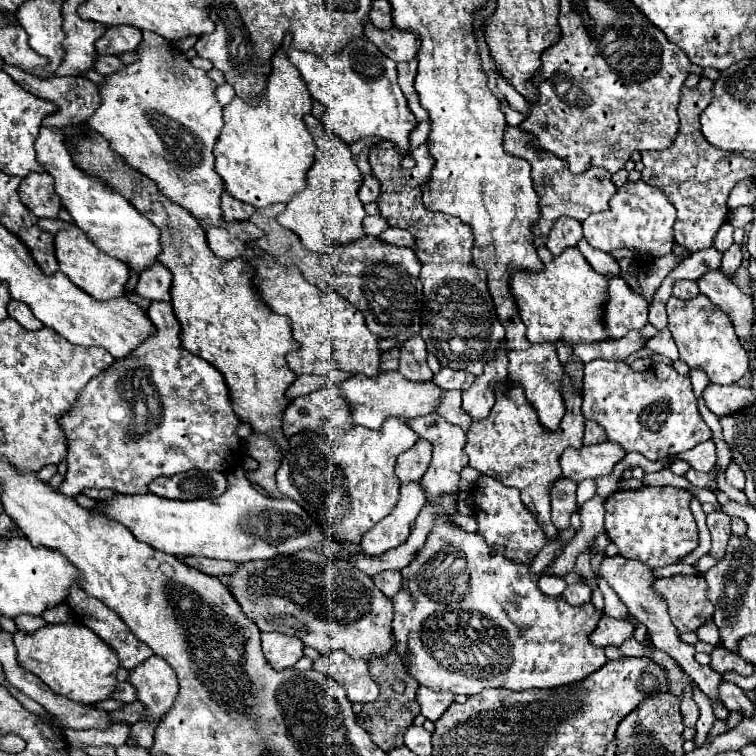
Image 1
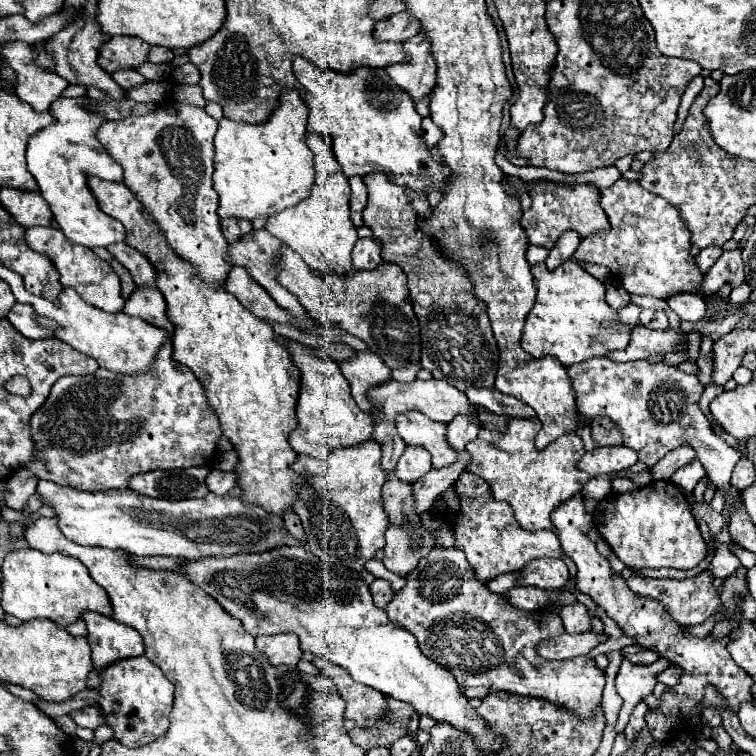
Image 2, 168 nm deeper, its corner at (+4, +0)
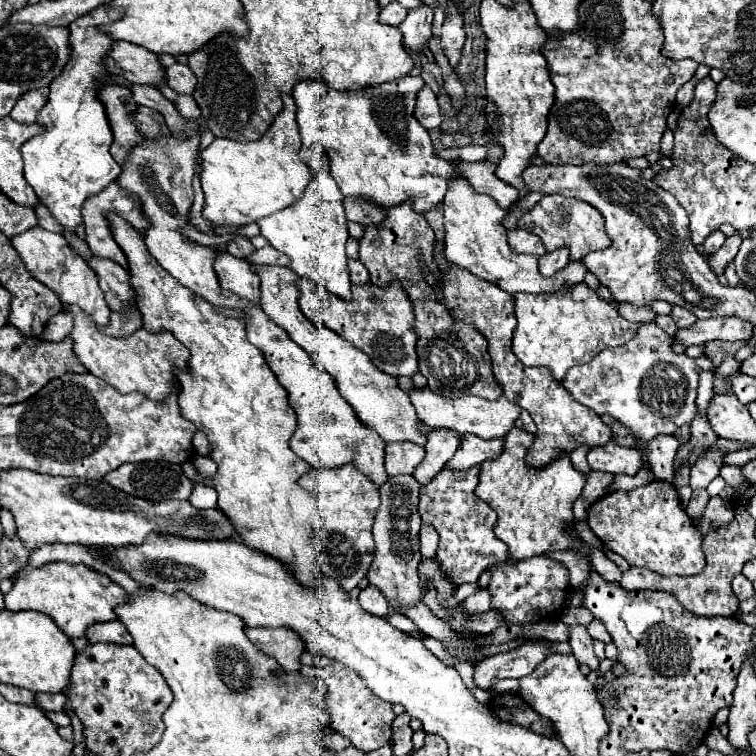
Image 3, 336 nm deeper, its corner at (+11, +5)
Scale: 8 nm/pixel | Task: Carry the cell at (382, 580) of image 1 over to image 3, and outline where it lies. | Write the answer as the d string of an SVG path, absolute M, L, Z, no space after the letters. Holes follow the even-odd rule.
M366 587L364 591L360 591L358 595L358 603L364 611L368 611L370 615L386 615L388 613L388 603L384 599L384 595L380 595L380 591L376 591L376 587Z

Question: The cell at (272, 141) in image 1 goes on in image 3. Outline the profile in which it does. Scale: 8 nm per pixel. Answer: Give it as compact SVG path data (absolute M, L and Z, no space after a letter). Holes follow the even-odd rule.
M284 95L284 109L264 133L264 139L252 143L214 139L200 155L200 179L204 189L202 217L218 227L240 227L296 203L312 179L312 171L300 161L298 149L300 135L296 125L296 105L290 95Z

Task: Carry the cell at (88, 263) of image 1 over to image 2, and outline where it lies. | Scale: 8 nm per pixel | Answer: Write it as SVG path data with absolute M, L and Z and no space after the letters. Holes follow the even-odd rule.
M33 226L27 230L27 242L33 250L47 254L51 258L51 262L55 264L57 272L59 272L59 280L61 286L69 286L75 288L77 294L91 306L101 308L105 312L119 312L125 306L125 300L121 296L121 284L119 284L119 276L115 274L115 270L101 260L93 250L83 248L79 244L73 244L71 240L67 240L67 236L63 236L63 232L59 228L51 228L51 226Z

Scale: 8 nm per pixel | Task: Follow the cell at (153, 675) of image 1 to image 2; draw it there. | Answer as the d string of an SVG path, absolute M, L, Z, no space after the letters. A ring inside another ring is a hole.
M137 656L101 670L101 676L103 684L99 686L99 706L107 716L107 726L115 730L115 740L135 748L163 736L169 726L169 712L173 706L173 684L159 666L147 660L147 656Z

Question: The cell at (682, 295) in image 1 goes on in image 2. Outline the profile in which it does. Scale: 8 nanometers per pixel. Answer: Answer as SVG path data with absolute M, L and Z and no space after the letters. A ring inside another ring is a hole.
M675 294L667 300L669 308L681 318L681 320L689 320L689 322L699 322L705 314L705 298L699 294Z

